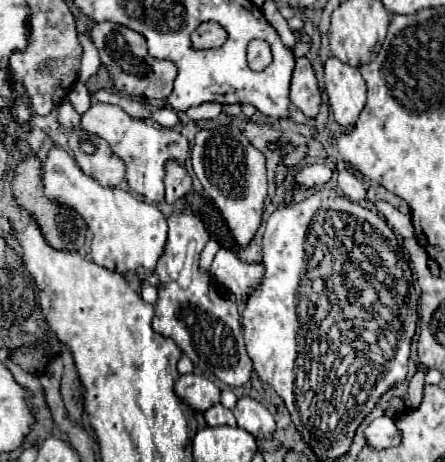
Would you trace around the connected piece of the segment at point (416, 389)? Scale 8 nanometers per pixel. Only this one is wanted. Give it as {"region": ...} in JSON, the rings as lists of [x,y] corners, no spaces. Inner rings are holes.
{"region":[[[420,368],[412,378],[410,378],[410,384],[408,384],[408,396],[404,398],[404,404],[408,408],[416,408],[422,400],[422,392],[424,392],[424,370]]]}

